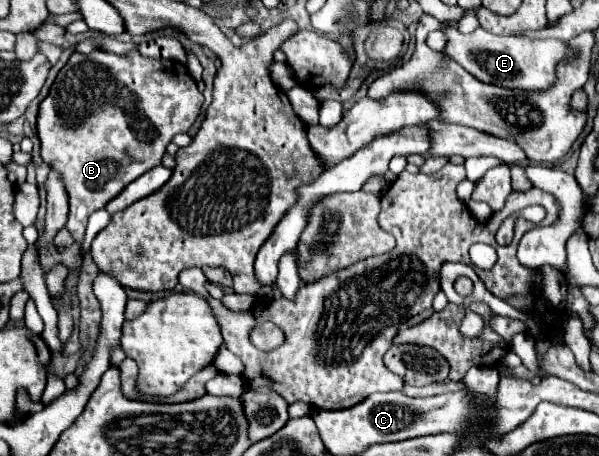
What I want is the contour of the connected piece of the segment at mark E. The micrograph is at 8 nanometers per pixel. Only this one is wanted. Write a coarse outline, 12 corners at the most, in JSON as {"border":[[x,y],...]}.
{"border":[[446,21],[444,53],[484,83],[546,89],[562,41],[470,35]]}

